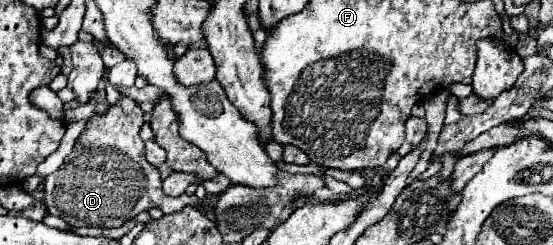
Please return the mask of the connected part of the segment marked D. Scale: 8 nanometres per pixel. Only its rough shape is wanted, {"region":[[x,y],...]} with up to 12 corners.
{"region":[[122,98],[86,124],[44,182],[48,214],[118,228],[164,194],[138,136],[144,112]]}

